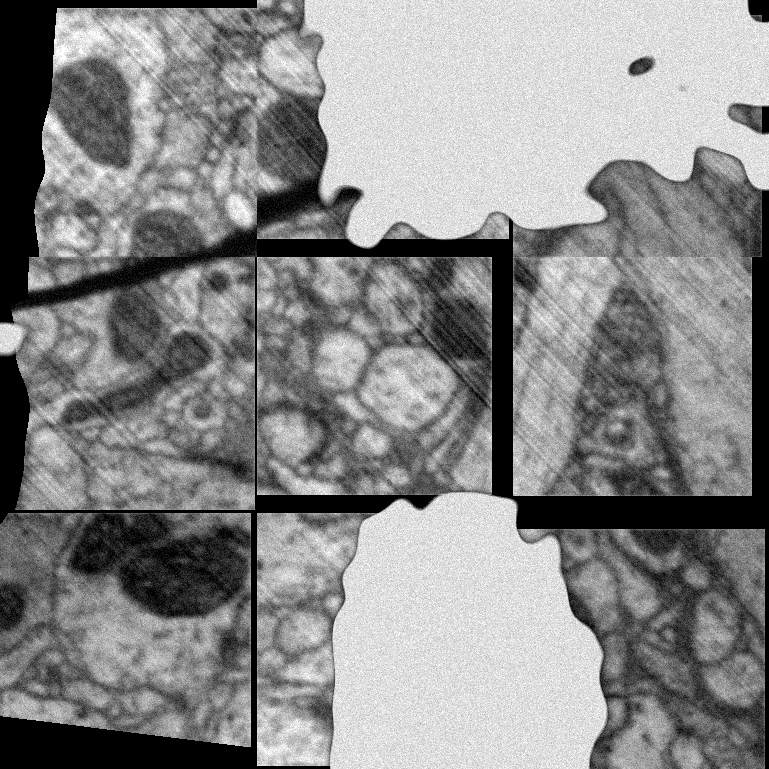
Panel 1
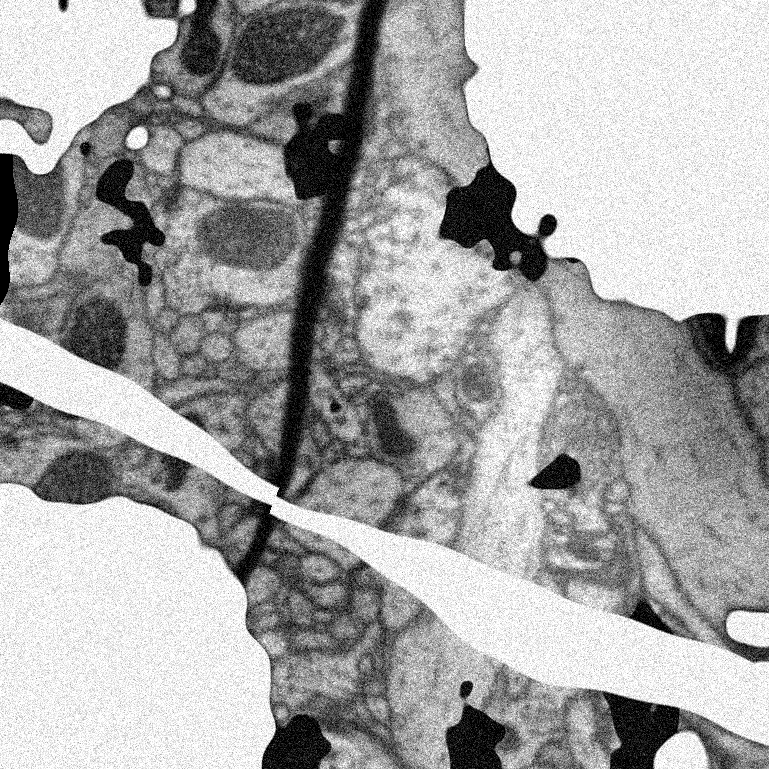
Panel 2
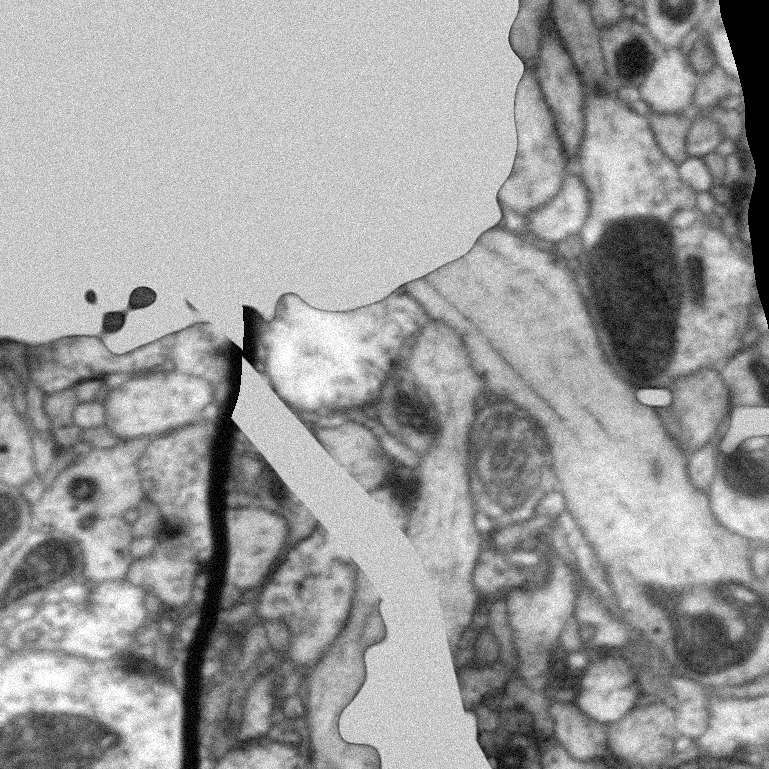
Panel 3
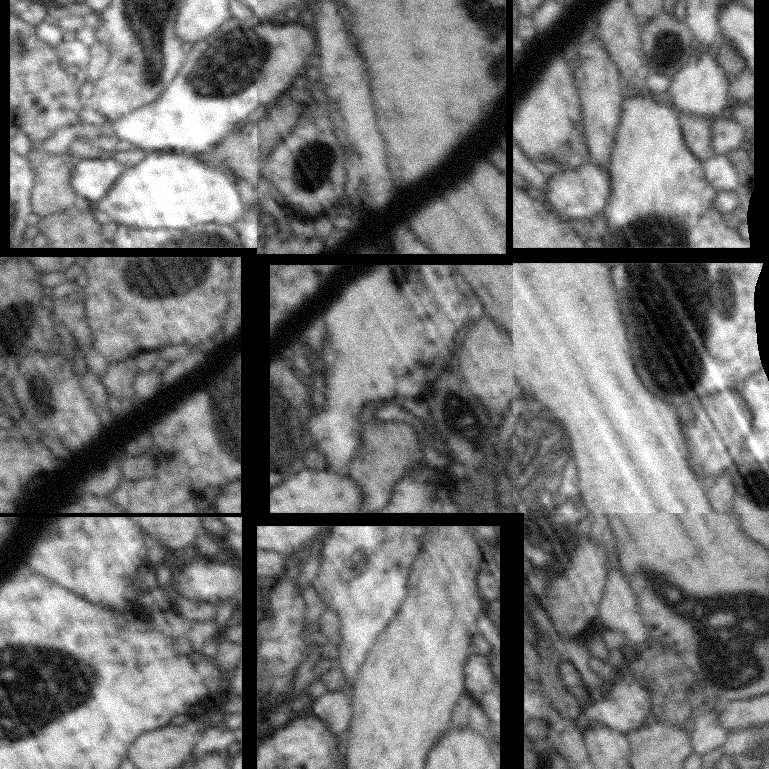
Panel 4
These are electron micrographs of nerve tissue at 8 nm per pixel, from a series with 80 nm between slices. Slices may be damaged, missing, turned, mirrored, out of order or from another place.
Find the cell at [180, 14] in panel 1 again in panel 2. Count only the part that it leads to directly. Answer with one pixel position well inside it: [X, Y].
[111, 120]

